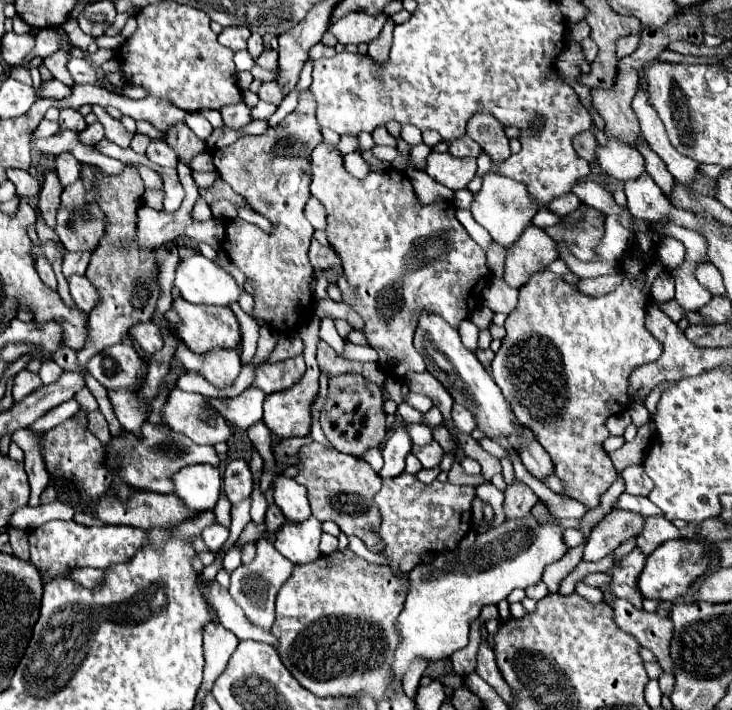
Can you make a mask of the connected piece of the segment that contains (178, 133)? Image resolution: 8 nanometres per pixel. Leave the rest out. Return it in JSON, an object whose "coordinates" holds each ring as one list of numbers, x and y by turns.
{"coordinates":[[184,121,174,123,174,125,166,131,166,141,168,141,168,145,176,151,176,155,178,155,186,165,188,165,188,161,190,161,194,155,206,151,204,141,198,139,198,137,188,129,188,125,186,125]]}

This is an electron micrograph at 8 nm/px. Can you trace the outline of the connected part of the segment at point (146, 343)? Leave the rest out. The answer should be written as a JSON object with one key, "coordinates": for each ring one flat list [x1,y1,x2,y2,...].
{"coordinates":[[152,321,148,323,140,323,136,325,130,335,134,335,140,343,140,347,146,351,146,353,156,353,162,349,162,333,158,329,158,325,154,325]]}

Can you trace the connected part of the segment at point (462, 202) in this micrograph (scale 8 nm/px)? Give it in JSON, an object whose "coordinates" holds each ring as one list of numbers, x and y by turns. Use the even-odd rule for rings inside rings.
{"coordinates":[[460,189,454,193,454,205,456,207,464,207,464,209,470,209,470,203,472,203,474,195,468,191,468,189]]}

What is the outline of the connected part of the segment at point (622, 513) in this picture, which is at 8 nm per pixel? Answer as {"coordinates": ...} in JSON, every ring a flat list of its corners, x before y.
{"coordinates":[[612,509,590,533,584,549,584,561,596,561,610,555,618,545,638,537,644,527,644,515,626,509]]}

